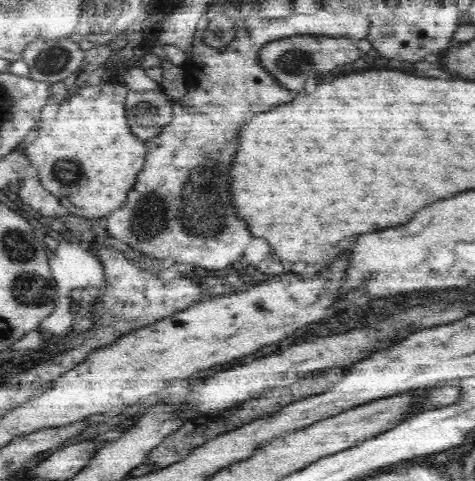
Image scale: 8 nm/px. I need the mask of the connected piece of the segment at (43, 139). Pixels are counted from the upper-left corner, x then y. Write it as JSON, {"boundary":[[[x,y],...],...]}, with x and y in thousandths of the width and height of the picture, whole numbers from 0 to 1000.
{"boundary":[[[255,168],[217,170],[166,185],[141,212],[128,216],[112,270],[82,270],[78,291],[53,308],[53,324],[78,349],[95,395],[120,407],[124,422],[154,449],[208,453],[255,432],[267,399],[280,391],[288,362],[301,353],[309,306],[305,293],[276,279],[263,245],[263,210],[272,183]]]}

